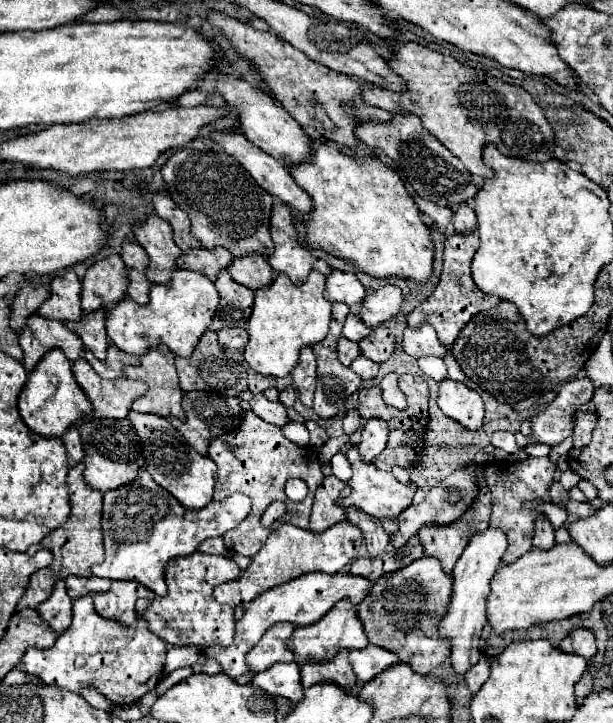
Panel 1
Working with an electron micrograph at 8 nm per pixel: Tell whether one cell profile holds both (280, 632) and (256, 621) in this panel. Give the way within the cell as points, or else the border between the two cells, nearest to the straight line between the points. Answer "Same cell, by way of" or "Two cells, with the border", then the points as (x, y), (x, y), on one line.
Two cells, with the border (251, 649), (259, 642), (259, 639), (263, 637), (264, 632), (267, 632), (267, 629), (275, 625), (275, 623), (287, 622), (295, 624), (296, 626)

